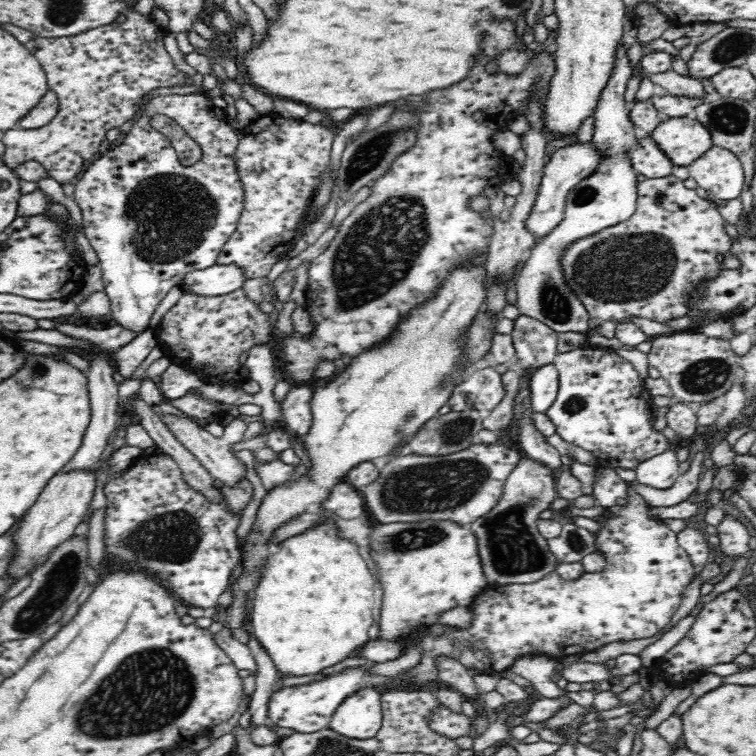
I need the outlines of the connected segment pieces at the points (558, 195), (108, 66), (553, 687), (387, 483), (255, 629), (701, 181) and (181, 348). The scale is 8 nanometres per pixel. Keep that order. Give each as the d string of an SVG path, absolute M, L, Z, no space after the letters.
M574 142L553 152L550 162L545 164L534 206L529 210L528 216L524 221L524 228L533 236L535 242L538 242L544 236L548 236L562 222L569 191L574 185L585 179L590 172L594 172L600 161L601 156L593 148L591 142L582 143L581 145L577 145L577 142Z
M130 6L126 14L126 21L121 25L117 23L93 28L76 36L47 39L38 37L24 46L39 60L47 76L49 90L54 90L60 97L60 110L54 120L42 128L21 130L19 127L5 131L2 144L5 151L1 161L12 171L16 166L34 160L44 165L50 177L60 184L69 182L76 174L86 167L98 152L100 142L106 137L111 128L122 126L128 122L135 111L136 102L143 94L160 86L182 86L189 83L189 77L168 55L164 48L162 38L166 33L156 27L150 17L142 17Z
M520 655L508 669L530 682L529 691L536 691L541 698L560 700L566 696L566 691L556 683L558 663L556 658L546 655Z
M473 441L470 446L443 455L396 454L379 471L372 484L362 488L366 508L380 524L449 520L468 527L488 514L503 493L508 475L520 454L504 443Z
M328 518L322 526L308 530L306 534L279 542L252 598L251 632L280 675L318 674L354 658L371 640L369 630L374 625L372 610L376 604L376 580L356 552L356 546L338 540L332 526L331 518Z
M712 146L687 166L689 176L698 183L699 191L708 202L721 202L740 197L744 186L744 168L730 149Z
M242 288L236 289L234 292L230 292L224 296L199 296L198 294L184 294L182 298L180 298L180 301L166 313L162 320L160 320L160 324L155 326L153 329L150 328L150 330L154 330L153 332L155 332L154 336L157 340L158 347L164 351L163 357L167 358L172 364L181 365L184 368L189 369L191 372L195 373L199 379L204 382L204 384L216 386L219 389L219 392L241 393L240 387L244 384L244 382L246 382L246 380L250 379L250 371L248 371L248 367L246 367L246 365L240 363L239 357L244 351L255 348L256 346L267 346L269 344L268 342L273 340L273 338L277 335L277 331L276 328L272 327L269 320L269 314L266 314L266 312L264 312L264 310L262 310L259 304L256 304L254 300L250 300L250 298L248 298L248 294L246 294L246 290Z

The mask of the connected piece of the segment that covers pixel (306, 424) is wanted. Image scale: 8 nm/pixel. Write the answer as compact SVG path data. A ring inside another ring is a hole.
M296 384L279 401L284 417L286 428L296 435L305 435L310 432L312 426L312 414L310 412L311 388L308 384Z

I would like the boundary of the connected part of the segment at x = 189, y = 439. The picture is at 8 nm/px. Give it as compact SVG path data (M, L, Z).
M162 412L159 418L160 421L168 427L170 433L178 439L178 442L202 463L202 466L210 472L214 479L218 479L226 483L226 485L233 485L237 483L240 477L245 477L244 464L242 460L230 453L230 446L243 440L244 434L249 430L249 423L246 422L246 420L242 420L242 418L239 417L233 419L224 427L223 436L217 438L201 428L197 423L193 422L193 420L183 418L182 416L178 416L178 414Z

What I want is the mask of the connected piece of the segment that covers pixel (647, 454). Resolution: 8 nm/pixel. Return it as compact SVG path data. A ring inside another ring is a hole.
M589 345L577 350L558 353L554 366L559 372L559 388L556 402L546 410L551 422L554 422L557 433L566 442L572 442L588 452L592 452L600 467L611 469L624 468L635 470L638 464L663 452L668 452L678 441L670 441L660 430L656 430L656 415L648 406L649 395L644 380L634 368L622 359L615 351L595 349Z

